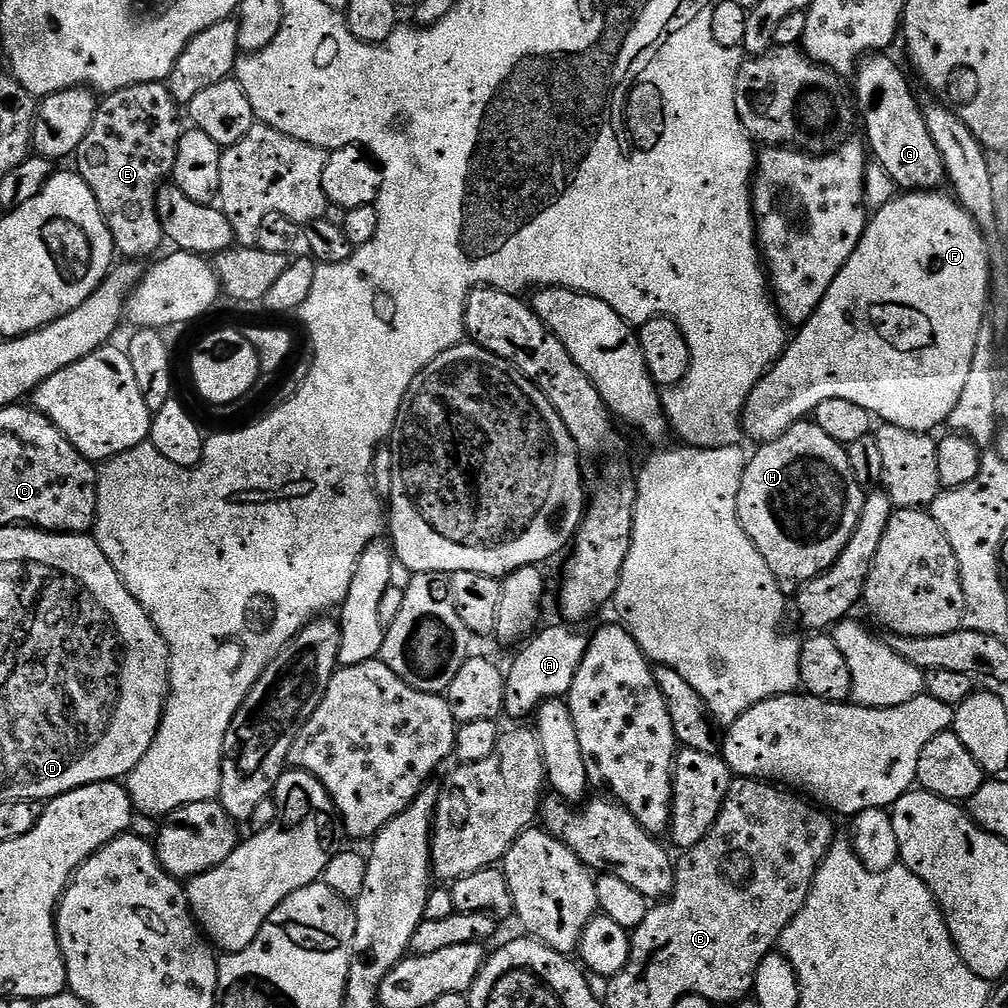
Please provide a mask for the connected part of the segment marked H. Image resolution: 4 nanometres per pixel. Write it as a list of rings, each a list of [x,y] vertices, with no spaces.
[[[811,419],[797,422],[782,434],[782,438],[760,444],[757,449],[751,453],[738,490],[738,528],[752,539],[751,547],[766,558],[766,566],[770,566],[779,581],[788,586],[803,586],[809,580],[823,576],[844,552],[860,521],[865,489],[861,488],[858,478],[854,478],[854,470],[850,470],[847,447],[834,442],[834,438]]]

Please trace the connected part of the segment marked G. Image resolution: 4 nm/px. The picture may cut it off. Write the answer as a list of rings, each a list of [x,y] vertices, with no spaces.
[[[872,54],[863,59],[854,74],[854,100],[859,111],[863,113],[862,128],[868,131],[867,147],[874,157],[875,163],[881,164],[894,178],[897,189],[900,190],[936,190],[945,183],[944,163],[942,154],[938,154],[938,146],[934,146],[934,138],[930,138],[930,130],[926,130],[926,118],[922,104],[916,101],[912,93],[912,84],[906,73],[900,69],[896,60],[891,60],[888,54]]]

